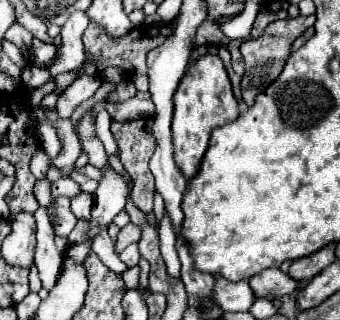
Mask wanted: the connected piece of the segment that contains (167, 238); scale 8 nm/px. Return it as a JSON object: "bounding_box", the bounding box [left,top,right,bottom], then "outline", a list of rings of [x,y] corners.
{"bounding_box":[159,211,179,277],"outline":[[[165,211],[161,223],[159,223],[159,237],[161,237],[161,255],[167,263],[167,271],[173,275],[173,277],[179,277],[179,259],[177,259],[177,249],[175,249],[175,241],[177,241],[177,235],[173,231],[173,223],[169,219],[169,213]]]}

